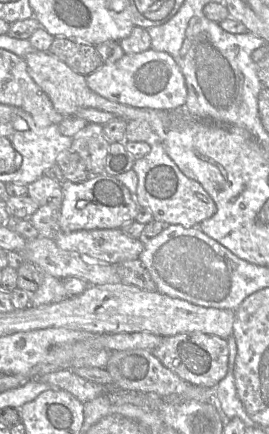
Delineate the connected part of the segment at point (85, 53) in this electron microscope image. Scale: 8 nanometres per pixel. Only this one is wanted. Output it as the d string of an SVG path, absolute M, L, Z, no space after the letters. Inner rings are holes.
M55 37L48 52L84 76L103 64L94 45L65 37Z

